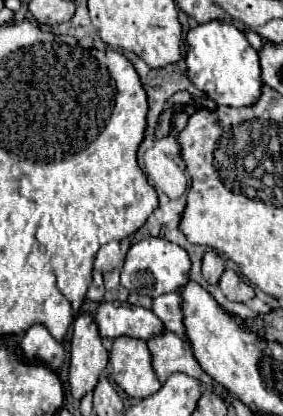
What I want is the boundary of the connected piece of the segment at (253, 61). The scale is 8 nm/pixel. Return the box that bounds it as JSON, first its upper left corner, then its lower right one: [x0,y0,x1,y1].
[186,19,260,107]

